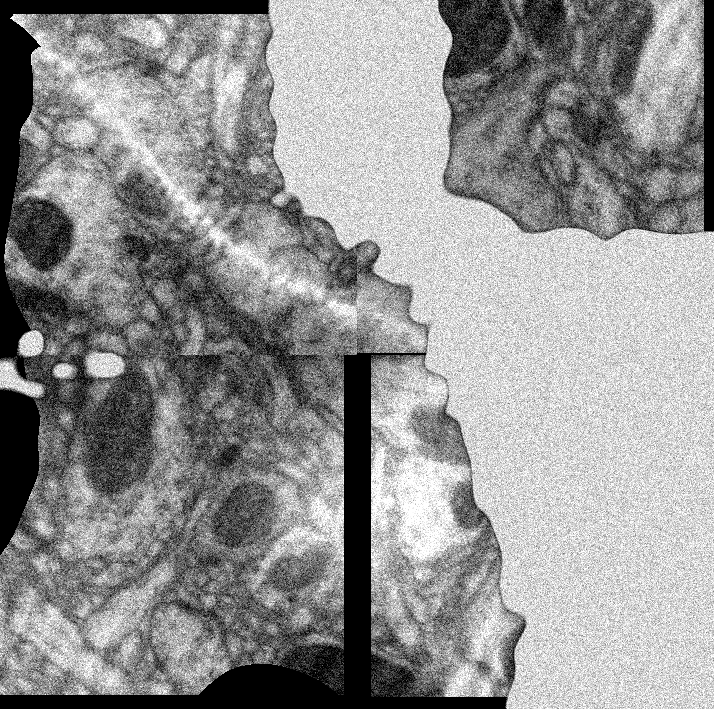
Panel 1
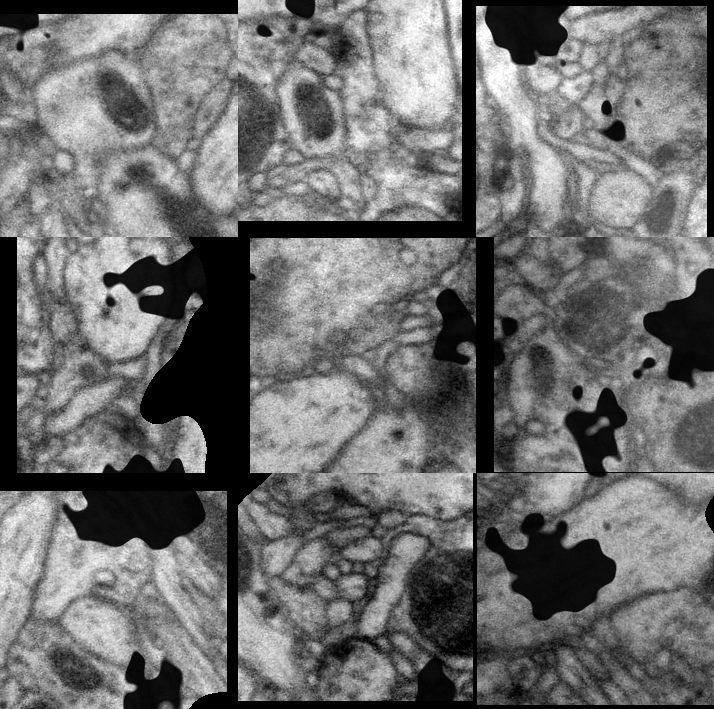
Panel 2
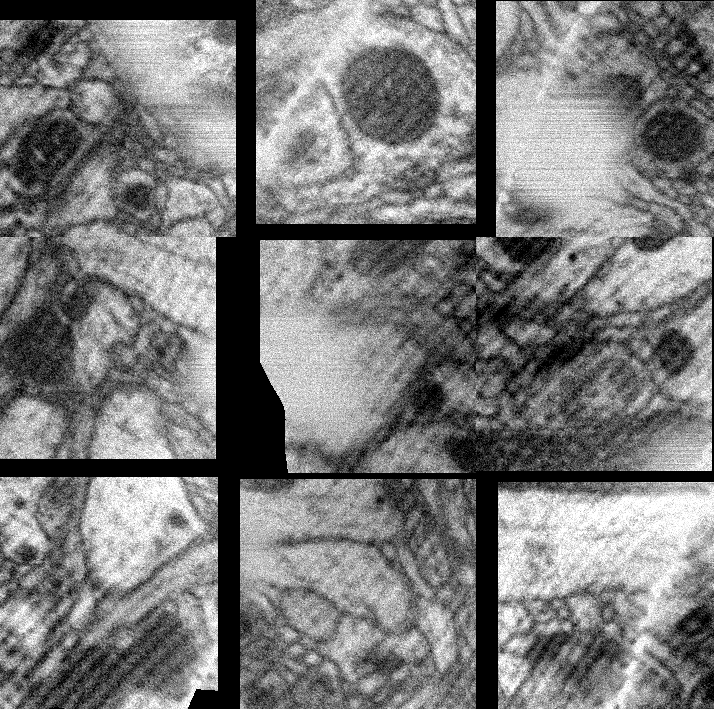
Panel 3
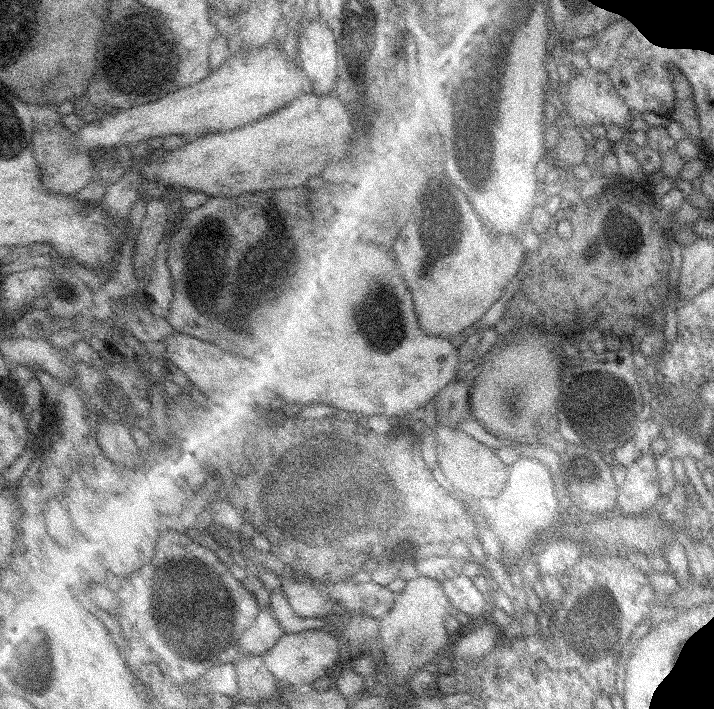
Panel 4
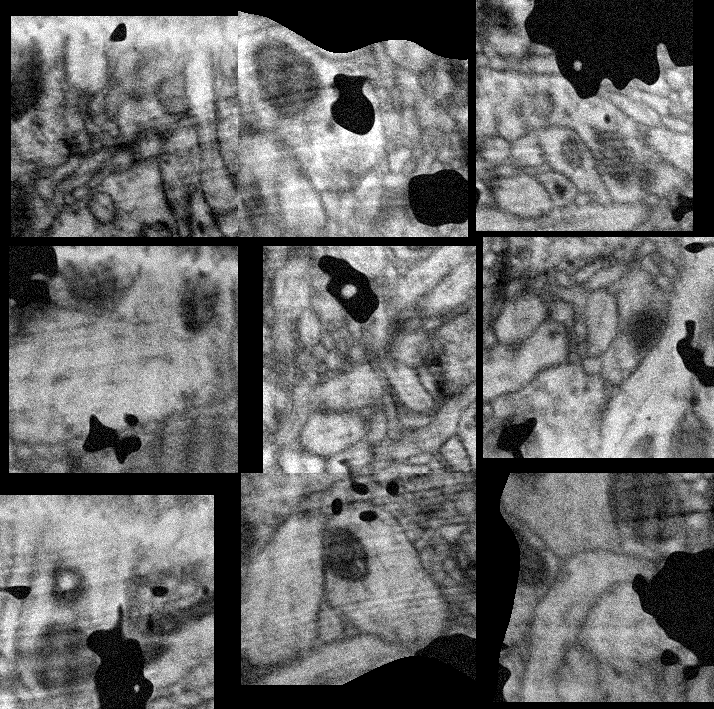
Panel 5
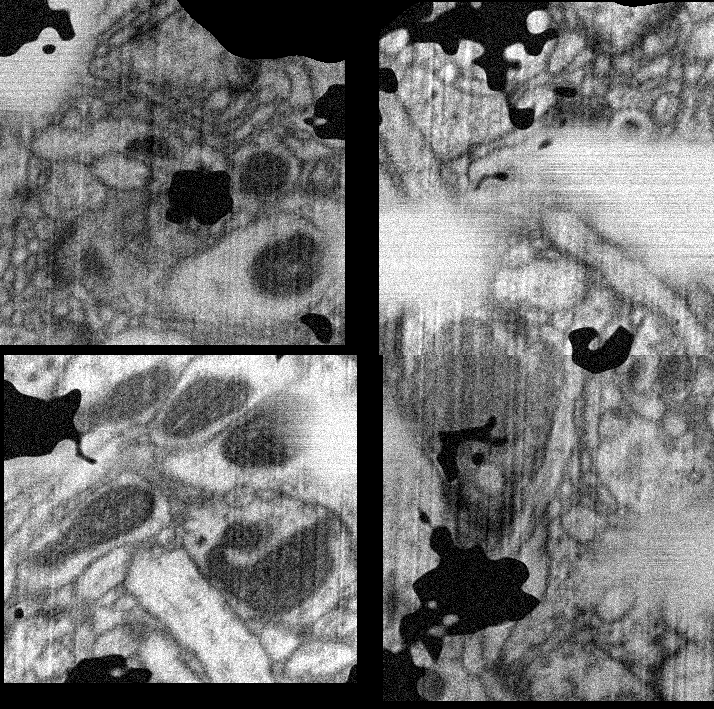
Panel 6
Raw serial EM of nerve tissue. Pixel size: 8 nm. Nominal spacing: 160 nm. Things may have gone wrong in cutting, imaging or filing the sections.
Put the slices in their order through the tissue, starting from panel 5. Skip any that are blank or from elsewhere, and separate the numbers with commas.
5, 6, 4, 2, 1, 3

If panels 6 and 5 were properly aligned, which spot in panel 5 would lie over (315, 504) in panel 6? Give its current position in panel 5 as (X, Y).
(127, 305)

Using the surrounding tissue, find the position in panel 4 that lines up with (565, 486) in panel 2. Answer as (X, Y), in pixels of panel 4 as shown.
(28, 274)

